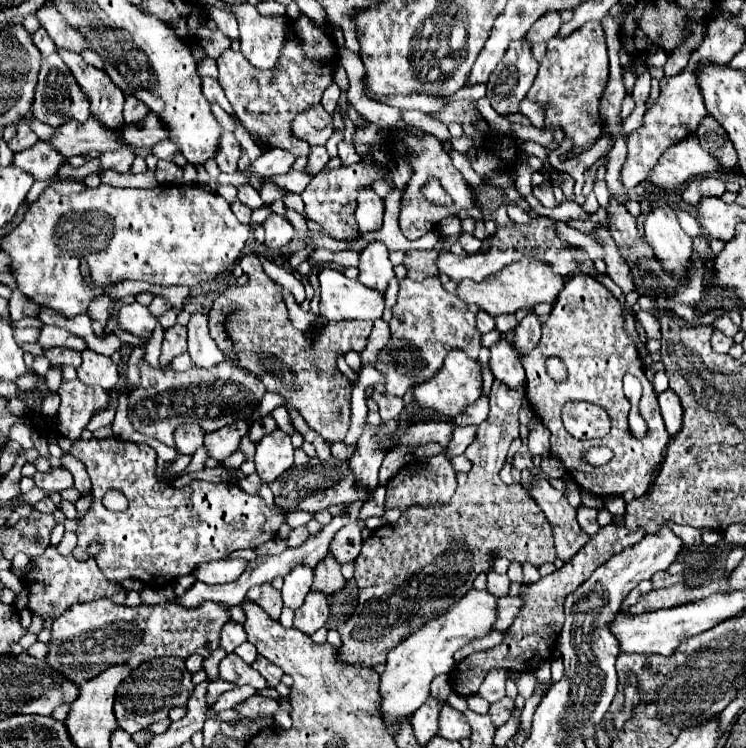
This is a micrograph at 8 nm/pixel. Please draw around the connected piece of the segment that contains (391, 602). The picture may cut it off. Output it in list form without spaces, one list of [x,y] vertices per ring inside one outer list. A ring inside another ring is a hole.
[[[495,379],[491,389],[491,411],[489,417],[479,425],[477,439],[467,447],[465,455],[473,459],[473,469],[469,473],[457,475],[457,491],[449,503],[443,507],[411,507],[407,509],[399,521],[385,523],[375,529],[365,541],[363,549],[355,559],[355,579],[359,585],[359,605],[353,617],[339,623],[341,647],[339,661],[345,665],[361,665],[373,667],[377,663],[385,663],[389,649],[397,643],[405,641],[411,633],[419,631],[427,621],[433,621],[449,611],[449,607],[461,599],[469,589],[473,589],[473,581],[481,571],[489,569],[491,557],[489,551],[499,553],[509,561],[517,561],[519,565],[531,563],[535,567],[543,563],[553,563],[557,559],[553,529],[535,503],[533,497],[525,493],[521,485],[505,485],[499,479],[499,471],[503,469],[507,449],[515,437],[519,437],[519,419],[517,411],[521,407],[521,391],[509,389],[501,381]]]

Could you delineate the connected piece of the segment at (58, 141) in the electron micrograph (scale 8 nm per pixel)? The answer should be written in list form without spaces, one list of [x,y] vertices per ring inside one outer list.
[[[91,117],[85,123],[67,121],[55,133],[47,143],[59,151],[65,159],[81,153],[105,153],[121,147],[121,137],[117,137],[115,131],[105,129],[95,117]]]

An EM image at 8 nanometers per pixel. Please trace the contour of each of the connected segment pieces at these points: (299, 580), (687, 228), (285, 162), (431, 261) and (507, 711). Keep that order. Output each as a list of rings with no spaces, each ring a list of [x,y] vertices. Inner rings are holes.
[[[299,565],[295,569],[291,569],[285,577],[283,589],[281,589],[281,597],[283,597],[283,605],[289,609],[299,609],[305,603],[307,593],[311,591],[311,583],[313,583],[313,569]]]
[[[676,205],[671,206],[671,208],[675,211],[679,219],[679,223],[685,233],[692,238],[701,235],[700,225],[694,217],[692,217],[689,213],[679,209]]]
[[[267,149],[255,163],[253,163],[253,173],[261,173],[263,177],[275,177],[289,173],[297,157],[285,149]]]
[[[439,239],[437,245],[429,251],[423,249],[411,249],[405,255],[403,265],[407,267],[407,275],[413,281],[423,281],[427,277],[439,277],[439,269],[437,269],[437,257],[445,251],[445,239]]]
[[[503,697],[501,701],[491,703],[489,715],[491,715],[491,719],[493,719],[493,725],[495,725],[495,727],[505,725],[505,723],[511,719],[513,709],[515,709],[515,701],[513,701],[511,697]]]

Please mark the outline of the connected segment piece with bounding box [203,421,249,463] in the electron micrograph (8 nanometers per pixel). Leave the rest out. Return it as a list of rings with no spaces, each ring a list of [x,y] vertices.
[[[233,421],[233,423],[229,423],[217,431],[205,433],[203,445],[207,449],[207,455],[221,463],[231,453],[237,451],[237,445],[247,431],[249,431],[249,425],[245,421]]]

